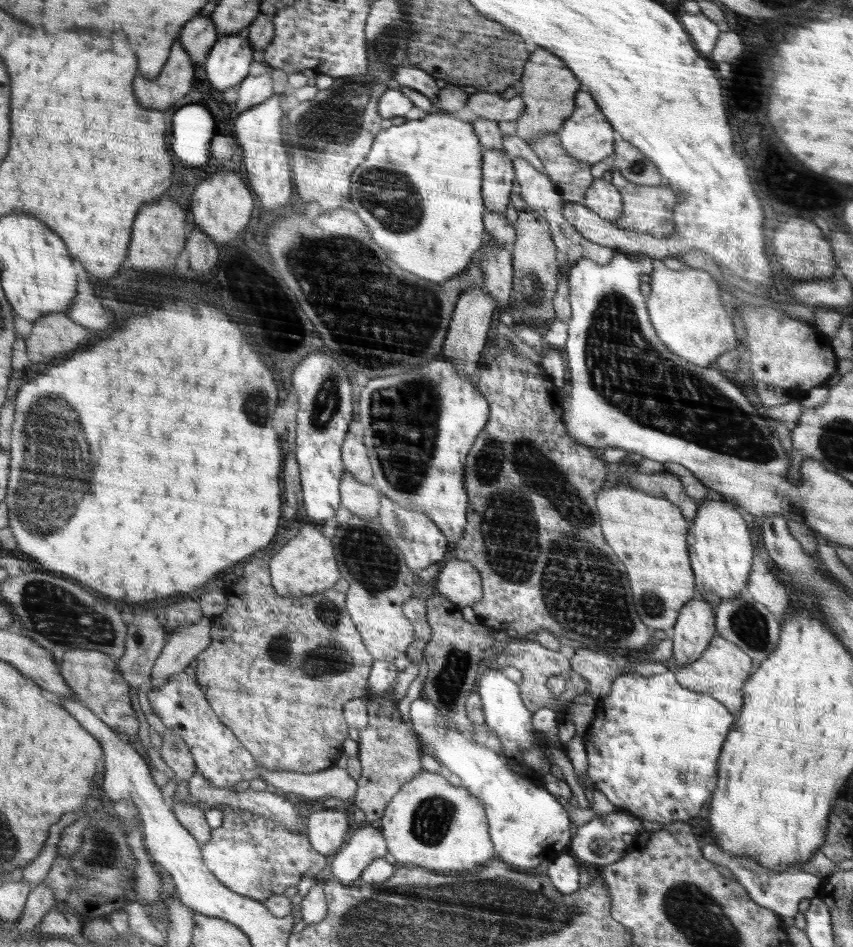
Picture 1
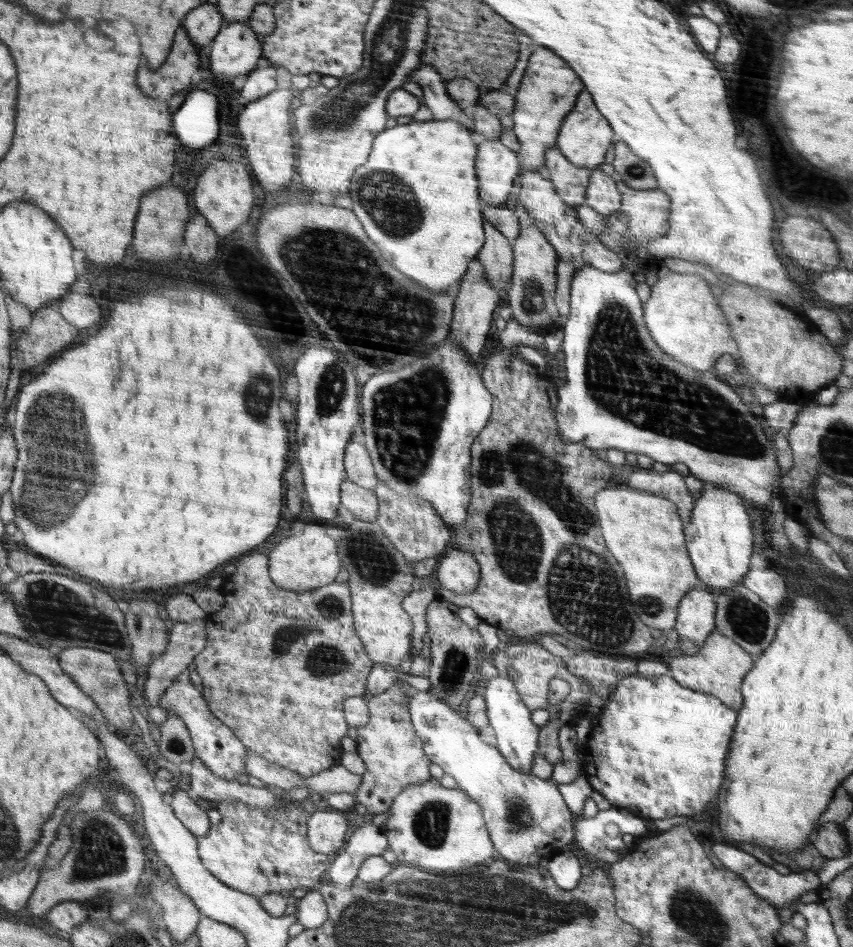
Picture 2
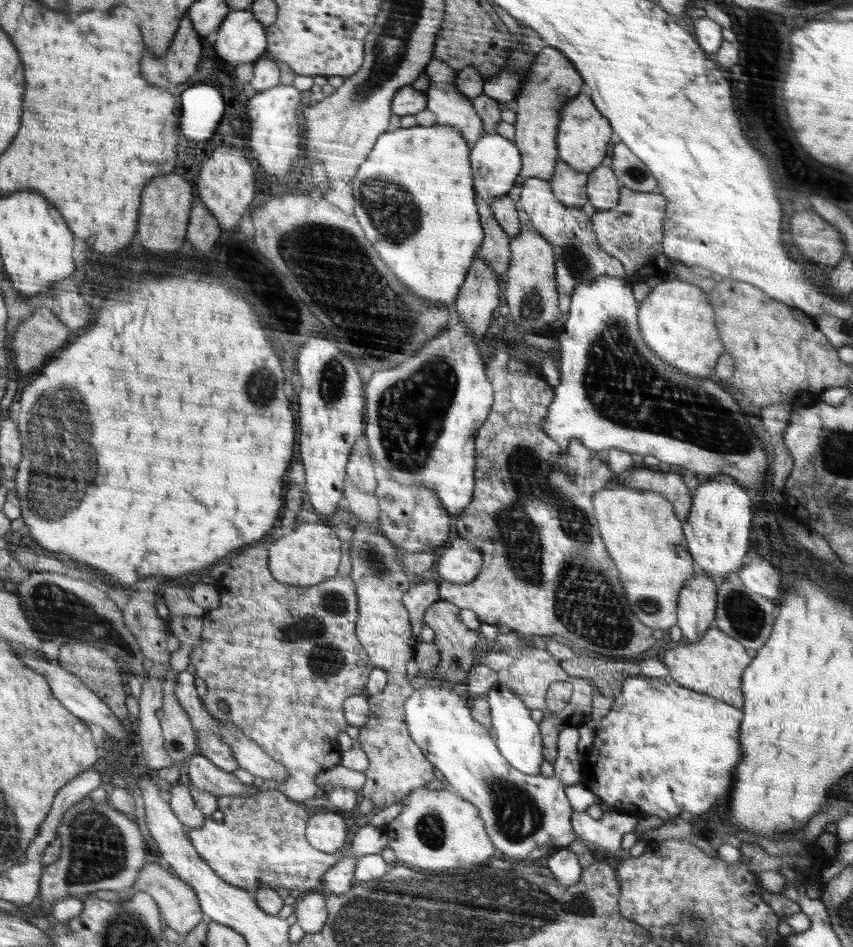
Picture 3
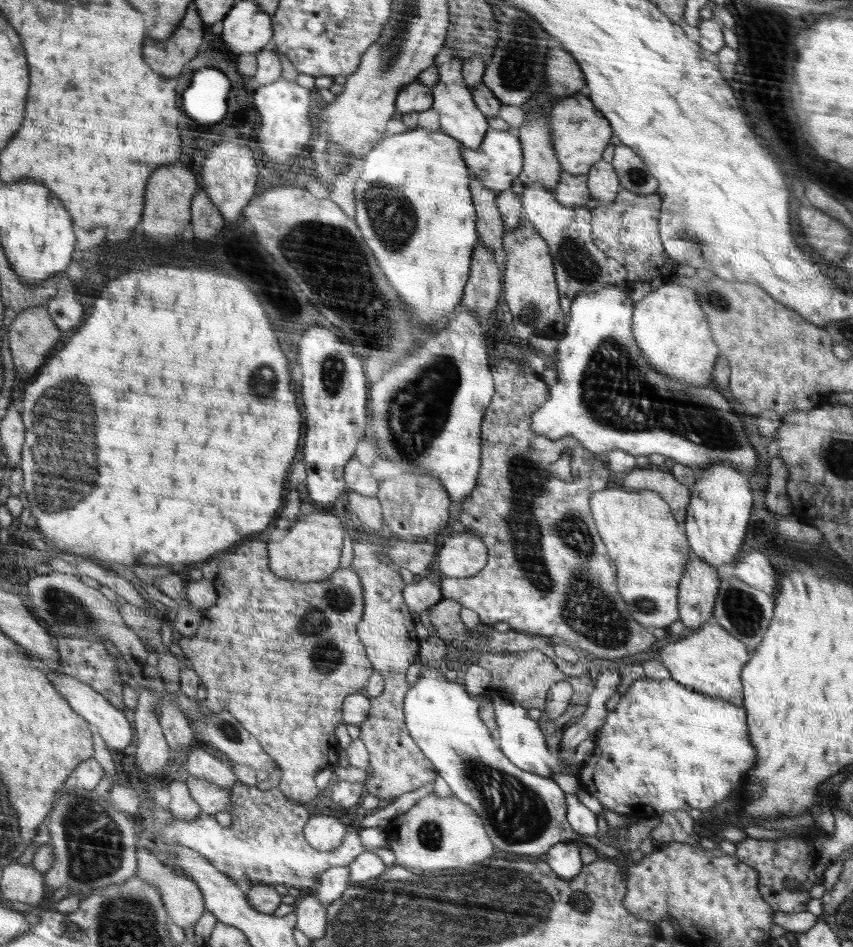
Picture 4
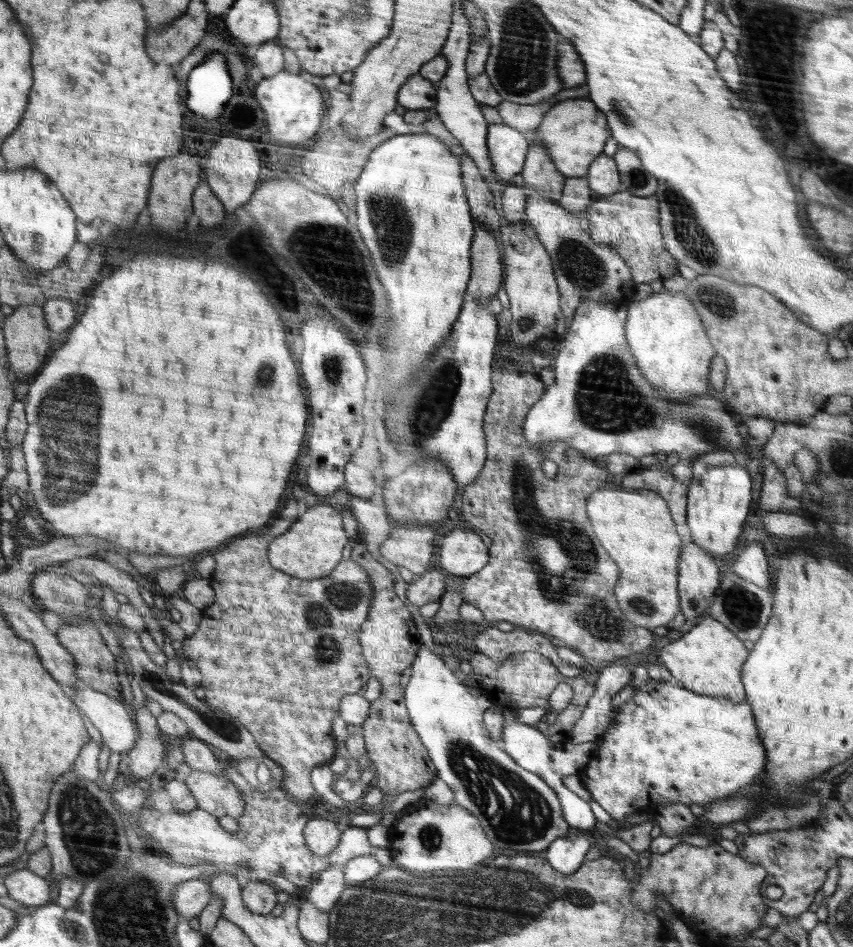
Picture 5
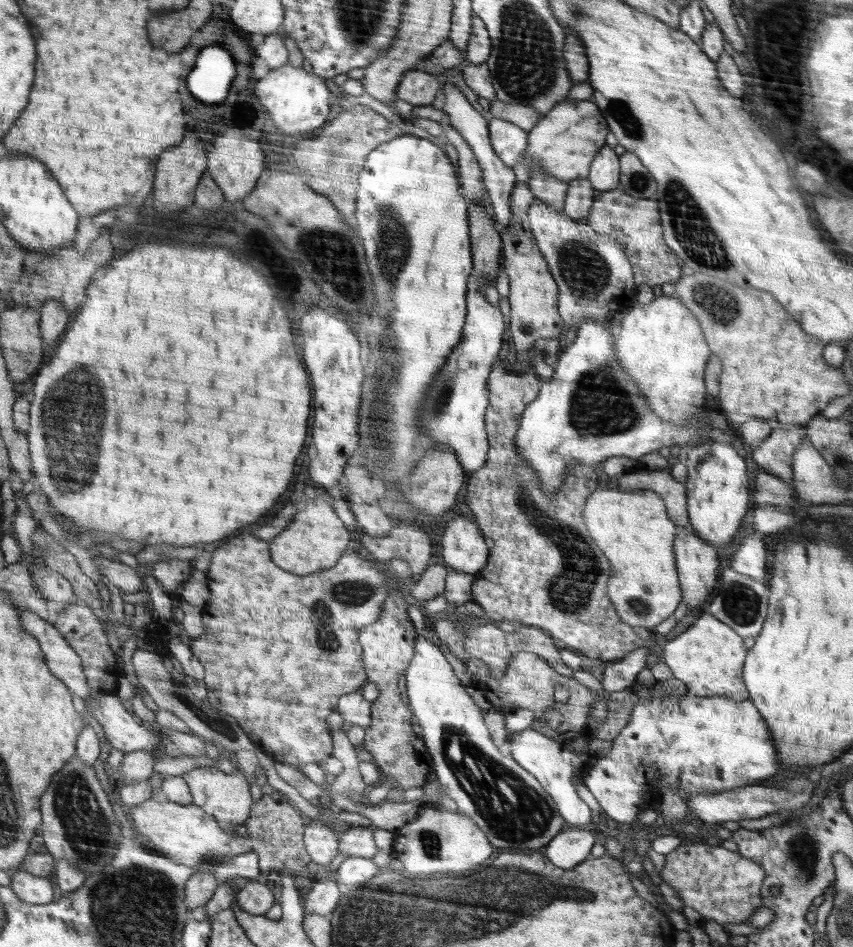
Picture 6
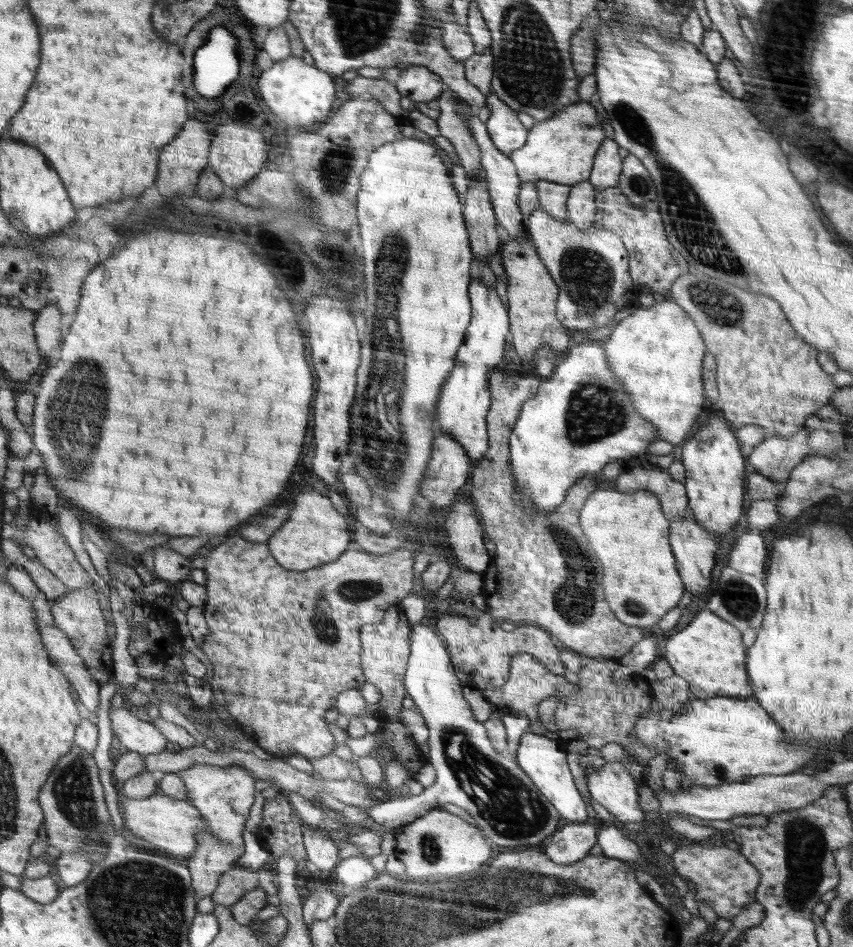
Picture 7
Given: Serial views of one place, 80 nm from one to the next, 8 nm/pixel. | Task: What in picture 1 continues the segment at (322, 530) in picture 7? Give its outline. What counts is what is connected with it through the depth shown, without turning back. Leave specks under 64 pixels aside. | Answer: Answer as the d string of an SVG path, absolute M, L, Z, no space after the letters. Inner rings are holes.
M304 526L302 530L288 536L288 544L283 544L278 553L268 562L269 573L271 574L271 585L283 596L310 596L325 592L336 584L339 565L334 560L334 550L328 538L320 534L314 526ZM298 534L298 536L296 536Z

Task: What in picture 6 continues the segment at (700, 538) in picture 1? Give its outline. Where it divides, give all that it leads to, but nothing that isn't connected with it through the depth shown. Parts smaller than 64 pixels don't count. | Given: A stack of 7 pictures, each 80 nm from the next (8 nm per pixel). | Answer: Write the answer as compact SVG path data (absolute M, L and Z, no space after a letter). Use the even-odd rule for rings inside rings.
M703 440L683 450L687 456L687 514L695 534L712 546L728 544L748 510L748 468L732 445Z

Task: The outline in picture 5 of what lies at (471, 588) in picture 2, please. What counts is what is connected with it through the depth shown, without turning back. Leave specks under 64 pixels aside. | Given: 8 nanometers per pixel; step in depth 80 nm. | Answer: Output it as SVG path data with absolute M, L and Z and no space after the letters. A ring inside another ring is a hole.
M456 527L446 533L440 546L440 566L453 577L476 574L491 558L478 533L464 527Z

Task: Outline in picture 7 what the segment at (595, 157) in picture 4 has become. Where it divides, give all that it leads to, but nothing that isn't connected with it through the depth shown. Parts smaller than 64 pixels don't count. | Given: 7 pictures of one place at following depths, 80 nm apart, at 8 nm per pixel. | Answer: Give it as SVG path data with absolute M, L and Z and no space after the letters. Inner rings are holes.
M580 101L559 110L554 117L537 122L530 130L527 142L511 154L511 161L522 183L547 180L572 186L588 181L594 168L595 156L603 144L604 130L598 124L596 108L590 102Z

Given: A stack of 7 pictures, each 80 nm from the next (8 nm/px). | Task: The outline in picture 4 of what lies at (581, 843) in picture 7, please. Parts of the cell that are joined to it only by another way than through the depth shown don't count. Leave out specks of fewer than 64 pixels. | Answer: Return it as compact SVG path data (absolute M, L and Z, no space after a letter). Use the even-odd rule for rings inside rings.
M558 842L546 854L546 863L562 879L572 880L583 868L579 842Z

